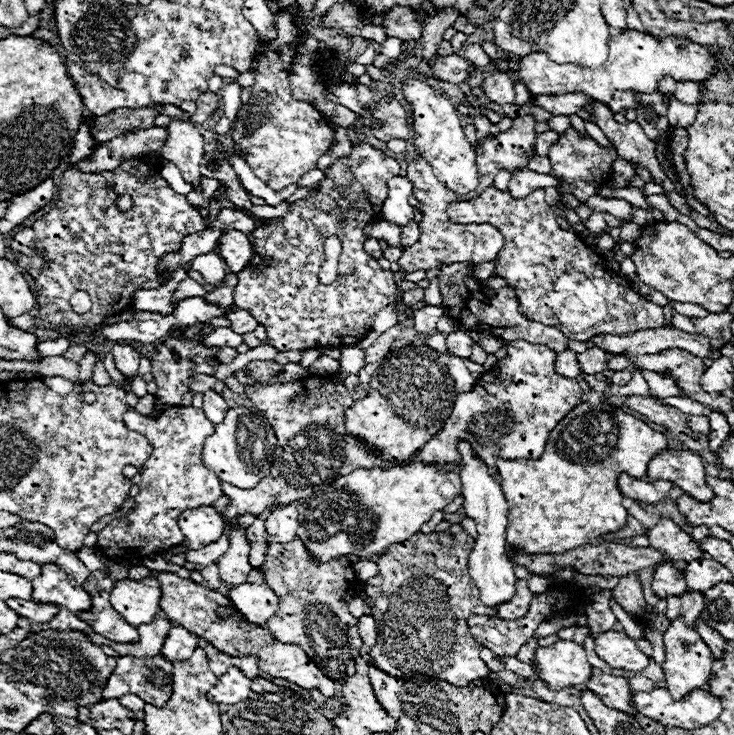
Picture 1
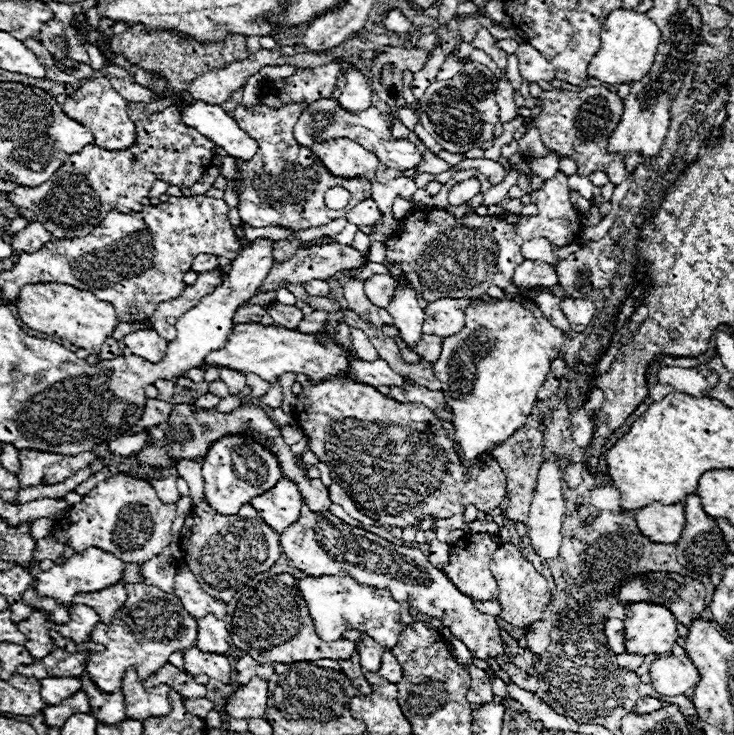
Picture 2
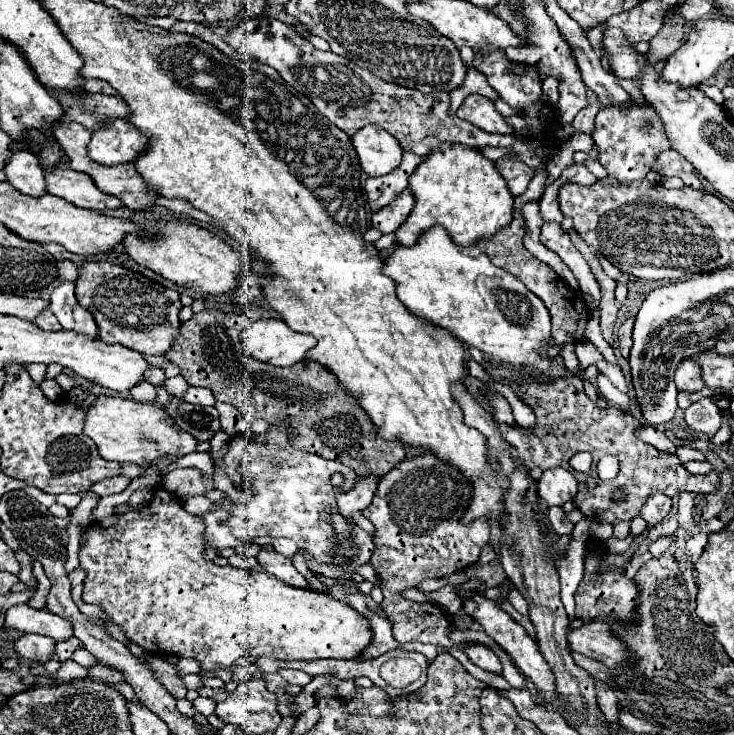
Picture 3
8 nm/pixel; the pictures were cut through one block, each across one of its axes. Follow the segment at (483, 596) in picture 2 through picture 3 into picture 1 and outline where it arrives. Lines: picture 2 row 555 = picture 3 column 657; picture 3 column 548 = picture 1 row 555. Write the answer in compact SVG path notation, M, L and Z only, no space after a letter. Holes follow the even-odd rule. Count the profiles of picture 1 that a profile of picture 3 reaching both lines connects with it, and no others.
M454 524L446 532L430 532L416 534L404 546L390 546L378 560L380 572L366 580L366 604L372 610L372 616L378 622L378 642L370 652L370 660L380 666L386 674L398 678L416 678L430 676L438 680L446 680L454 686L468 686L472 680L486 678L490 674L486 662L480 658L482 644L476 642L468 634L468 618L474 614L496 616L498 608L484 606L480 602L480 592L468 574L468 556L474 544L472 538L458 524Z

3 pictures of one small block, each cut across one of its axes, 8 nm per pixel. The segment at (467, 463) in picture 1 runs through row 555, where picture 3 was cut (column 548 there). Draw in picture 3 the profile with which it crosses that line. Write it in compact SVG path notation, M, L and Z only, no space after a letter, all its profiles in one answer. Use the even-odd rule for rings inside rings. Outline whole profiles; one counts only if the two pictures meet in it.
M566 468L546 470L538 480L538 496L546 502L546 506L562 506L574 500L576 492L578 492L578 482L574 474Z

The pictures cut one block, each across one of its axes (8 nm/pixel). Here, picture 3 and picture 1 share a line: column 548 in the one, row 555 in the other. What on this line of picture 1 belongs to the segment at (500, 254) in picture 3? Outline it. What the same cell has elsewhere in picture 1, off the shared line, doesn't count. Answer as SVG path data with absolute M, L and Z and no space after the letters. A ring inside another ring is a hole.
M300 538L288 544L270 544L266 562L260 566L266 584L280 594L280 610L268 618L266 628L286 644L298 644L332 680L346 680L354 674L354 658L360 654L362 638L358 634L358 618L348 610L348 602L356 596L358 578L348 558L328 560L316 566L308 548Z

